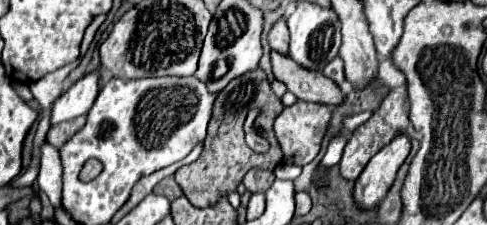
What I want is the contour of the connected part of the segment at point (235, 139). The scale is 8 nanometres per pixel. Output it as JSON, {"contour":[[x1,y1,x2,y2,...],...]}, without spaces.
{"contour":[[262,69,248,71,246,75,240,75,238,79,230,81,226,89,218,93,218,99,214,103,214,113,208,125,208,135,204,141,204,151,192,165,184,165,176,171,176,183,180,185,184,197,194,207,210,207,214,205,222,195,228,195,232,189,240,185,244,175,258,167,258,169,274,169,282,161,282,149,278,147,274,131,270,131,270,151,266,153,254,153,246,141,244,141,244,119,252,107,260,107,262,115,266,117,266,123,274,123,274,119,284,109,282,101,274,95,270,81,266,79,266,73]]}

